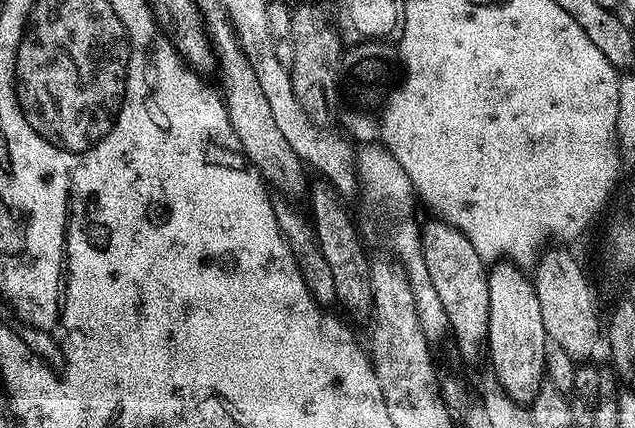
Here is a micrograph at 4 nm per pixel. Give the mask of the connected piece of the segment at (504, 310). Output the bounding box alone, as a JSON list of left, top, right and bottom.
[485,259,546,403]

